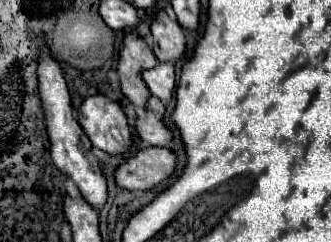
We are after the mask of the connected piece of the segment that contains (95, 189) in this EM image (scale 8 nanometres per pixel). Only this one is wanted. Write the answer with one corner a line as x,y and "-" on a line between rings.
42,51
42,55
40,55
38,85
40,85
40,97
42,97
42,103
44,103
44,111
46,111
48,137
50,137
50,143
52,143
52,147
50,147
52,161
62,171
62,175
66,175
68,179
72,179
76,183
84,201
88,201
96,211
100,211
104,207
106,199
108,199
106,179
102,175
98,159
92,155
92,143
86,139
82,127
78,125
76,113
70,107
70,93
68,93
66,81
64,81
62,69
54,59
50,59
48,51

